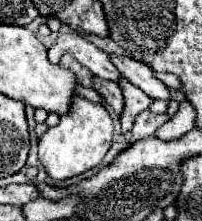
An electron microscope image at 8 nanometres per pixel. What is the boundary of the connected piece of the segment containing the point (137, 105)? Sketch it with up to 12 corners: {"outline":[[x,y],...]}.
{"outline":[[124,79],[126,105],[120,123],[124,133],[140,111],[148,109],[152,99]]}

